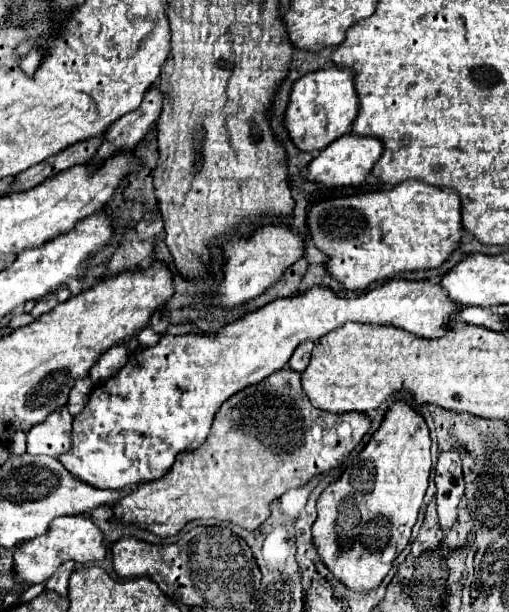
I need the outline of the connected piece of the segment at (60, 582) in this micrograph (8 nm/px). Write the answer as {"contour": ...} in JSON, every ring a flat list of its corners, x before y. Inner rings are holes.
{"contour":[[71,560,71,562,67,562,67,564,61,564,57,570,55,570,55,574,47,580,47,590,53,590,53,592,57,592,59,596,63,596,63,594,67,594,67,588,69,588,69,576,71,576,71,572,75,570,75,562]]}

